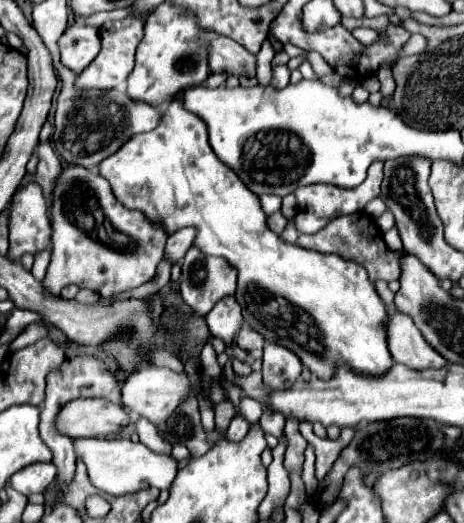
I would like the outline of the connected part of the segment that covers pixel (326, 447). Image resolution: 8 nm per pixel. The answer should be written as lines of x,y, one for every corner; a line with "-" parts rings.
308,422
300,423
299,430
307,442
314,447
314,453
316,453
316,479
322,481
324,475
326,475
326,473
330,471
330,467
334,465
338,453
352,440
356,428
342,428
340,437
336,440
327,437
324,439
316,437
313,433
312,424

